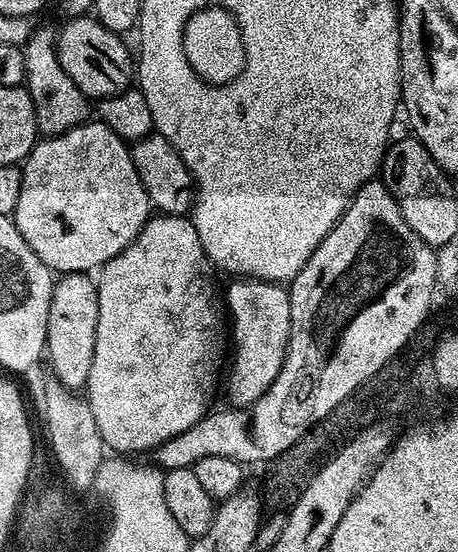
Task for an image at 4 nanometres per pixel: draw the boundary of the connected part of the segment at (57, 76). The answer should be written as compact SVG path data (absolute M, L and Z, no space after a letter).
M39 26L30 35L30 40L22 47L24 53L24 69L26 70L25 88L32 97L32 105L36 113L36 125L43 136L59 135L73 127L87 122L92 107L85 93L64 73L64 65L60 65L60 57L56 46L55 28Z

